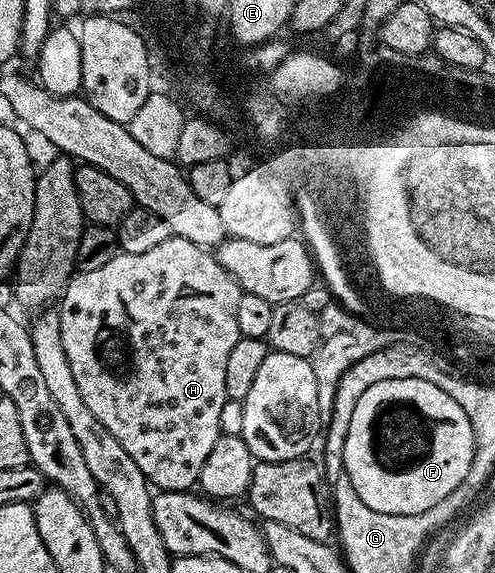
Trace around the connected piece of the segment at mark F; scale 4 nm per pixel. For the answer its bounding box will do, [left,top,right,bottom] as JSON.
[343,379,476,513]

